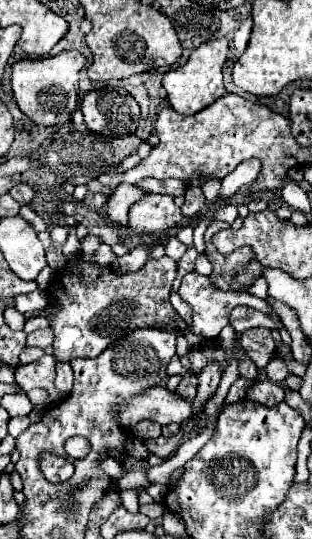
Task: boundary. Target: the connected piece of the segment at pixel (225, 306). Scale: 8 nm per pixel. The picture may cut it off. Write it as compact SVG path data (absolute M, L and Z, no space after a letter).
M190 272L190 274L186 274L186 276L182 278L182 286L180 286L178 294L180 294L180 298L182 298L184 302L188 302L190 310L192 310L192 322L188 324L188 330L194 332L194 334L204 336L204 338L208 338L208 340L216 338L216 336L220 334L220 330L228 324L228 316L230 316L230 312L232 312L234 306L244 304L244 306L256 308L256 310L260 310L260 312L264 312L264 314L270 314L270 312L272 312L272 306L270 306L266 300L260 300L258 296L252 296L252 294L248 294L248 292L234 294L234 292L214 290L214 286L210 286L210 282L208 282L208 276L202 276L202 274L198 274L198 272Z

